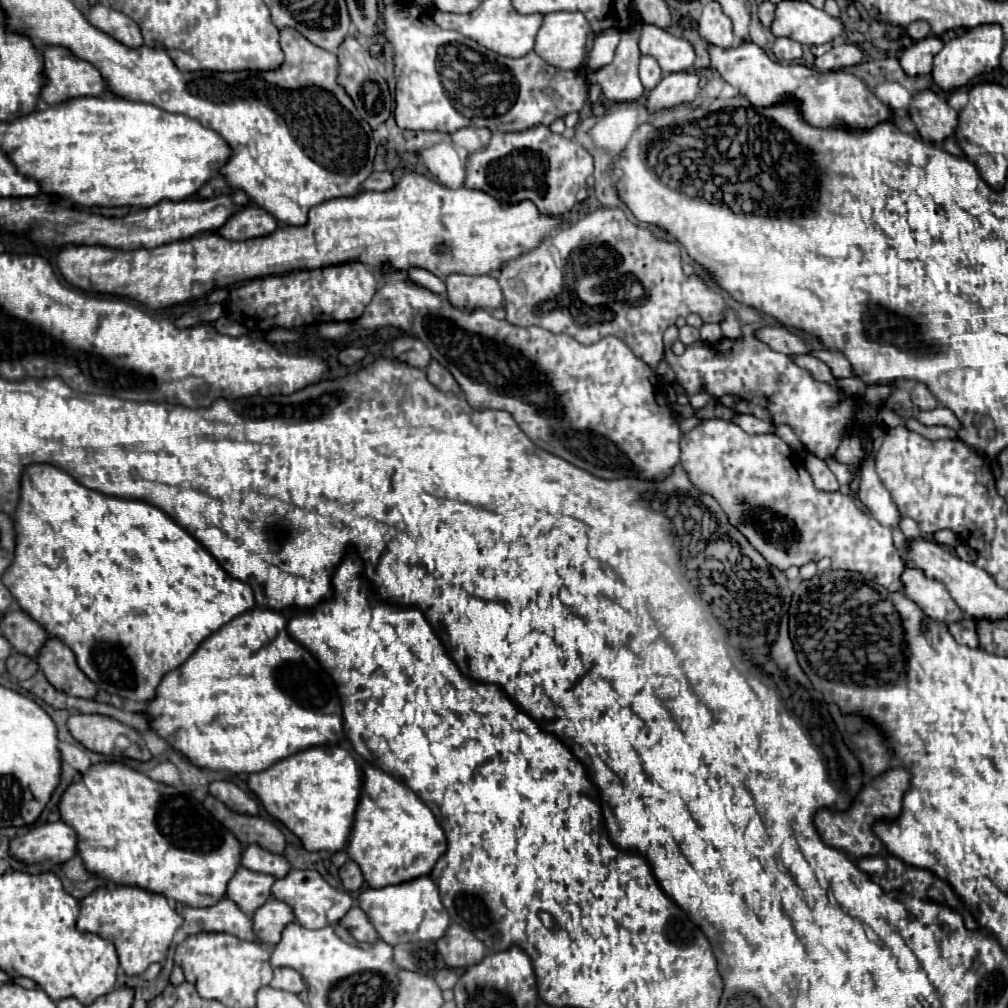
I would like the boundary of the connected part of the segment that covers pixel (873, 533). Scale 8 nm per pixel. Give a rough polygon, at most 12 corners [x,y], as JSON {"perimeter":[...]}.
{"perimeter":[[705,419],[681,467],[771,567],[903,591],[891,529],[773,433]]}

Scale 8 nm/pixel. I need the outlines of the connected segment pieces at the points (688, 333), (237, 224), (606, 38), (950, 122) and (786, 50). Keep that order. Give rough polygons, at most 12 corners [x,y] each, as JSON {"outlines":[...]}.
{"outlines":[[[685,325],[679,339],[691,345],[699,339],[699,329]],[[247,205],[219,235],[245,241],[277,229],[271,213]],[[607,29],[595,39],[587,55],[591,71],[613,61],[621,33]],[[933,91],[913,97],[911,119],[921,139],[953,137],[959,113]],[[777,37],[773,55],[777,61],[791,63],[801,59],[801,43]]]}

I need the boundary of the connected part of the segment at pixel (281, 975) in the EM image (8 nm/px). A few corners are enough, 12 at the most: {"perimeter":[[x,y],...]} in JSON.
{"perimeter":[[289,967],[273,971],[271,987],[301,993],[305,989],[299,971]]}

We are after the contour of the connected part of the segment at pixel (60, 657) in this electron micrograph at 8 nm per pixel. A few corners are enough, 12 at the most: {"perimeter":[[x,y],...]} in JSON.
{"perimeter":[[51,637],[37,663],[55,689],[95,699],[73,651]]}

